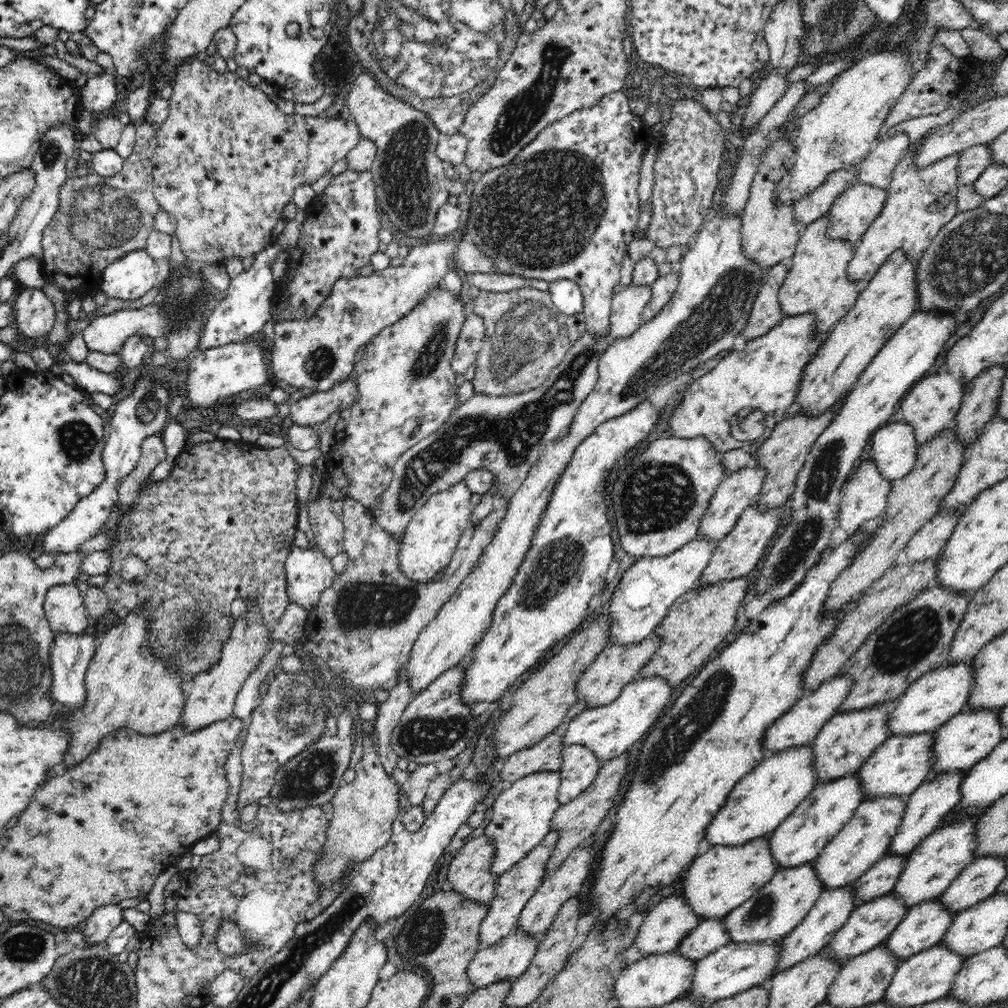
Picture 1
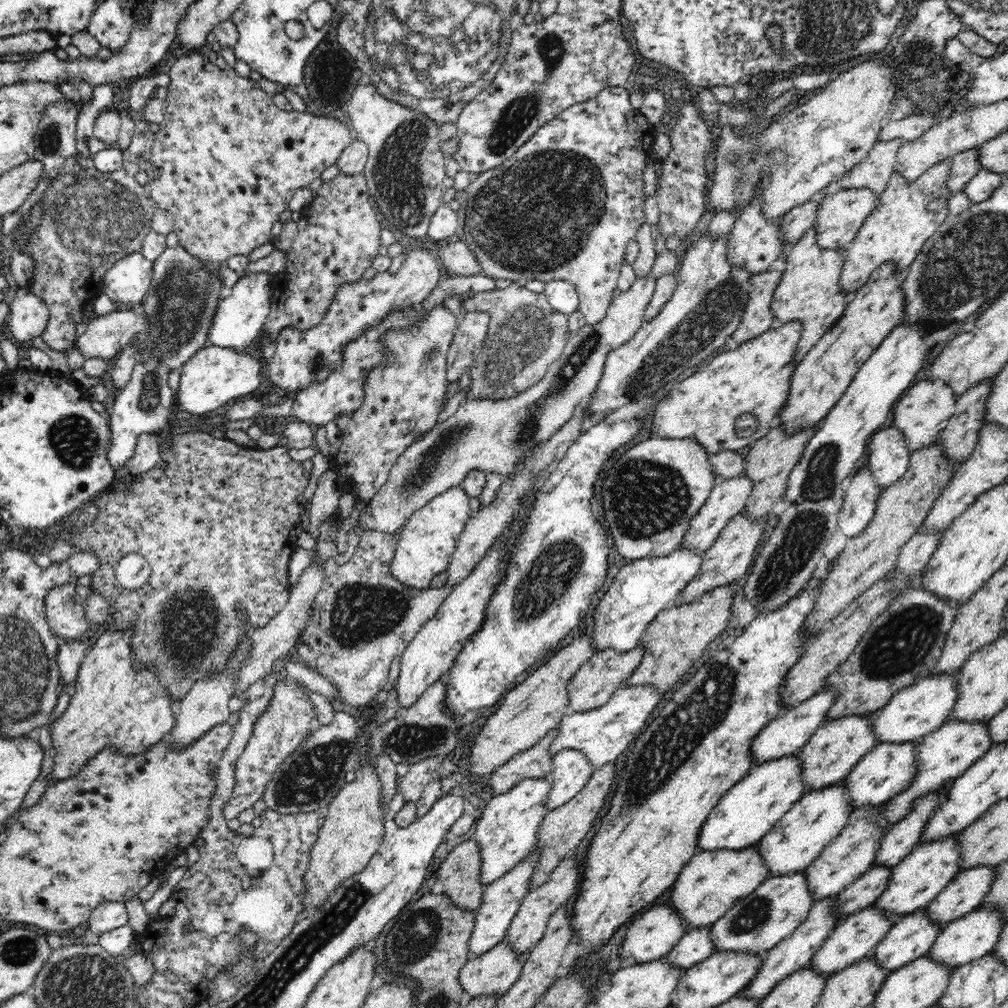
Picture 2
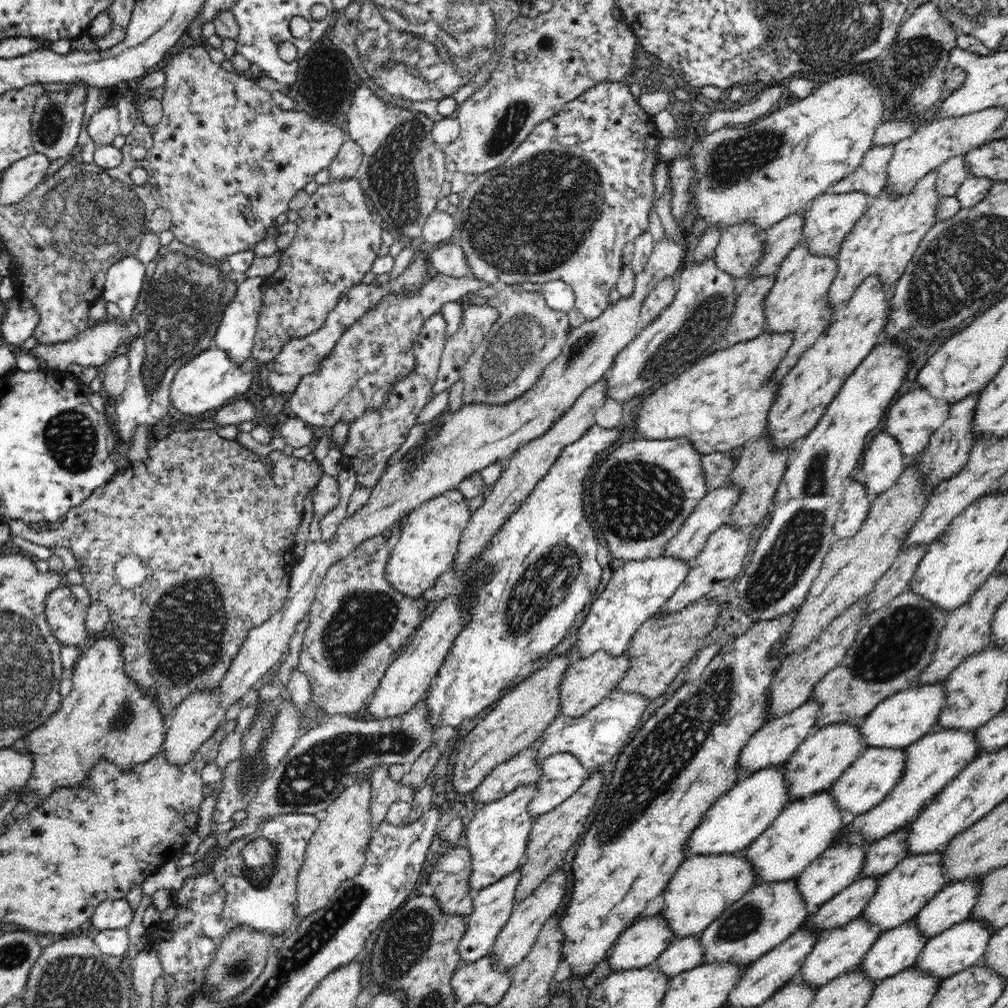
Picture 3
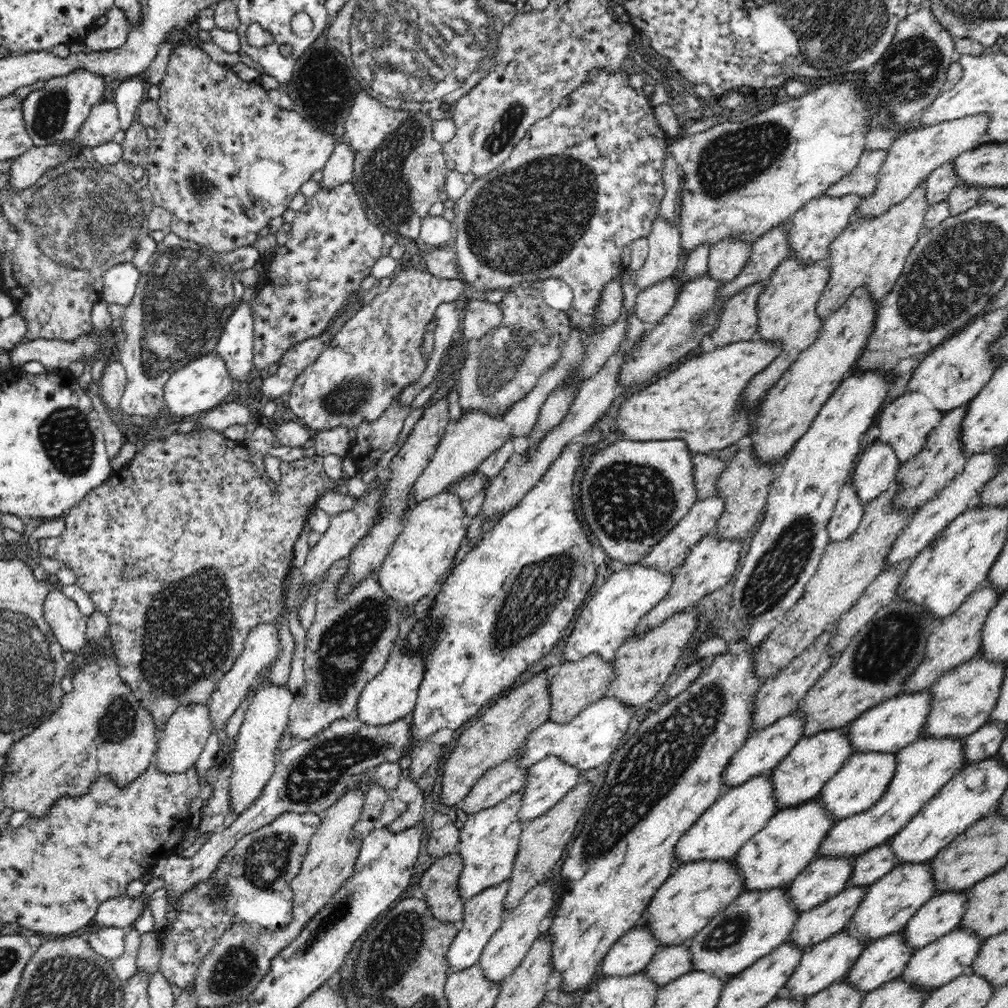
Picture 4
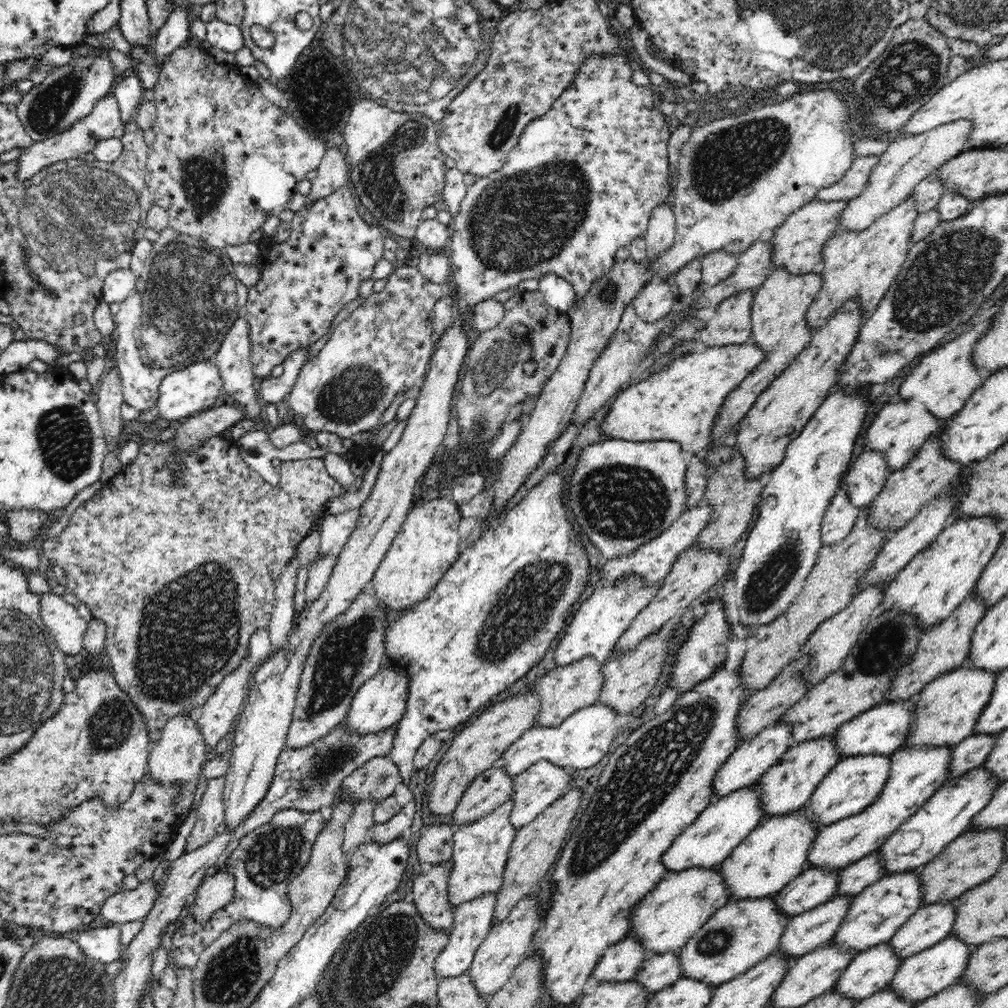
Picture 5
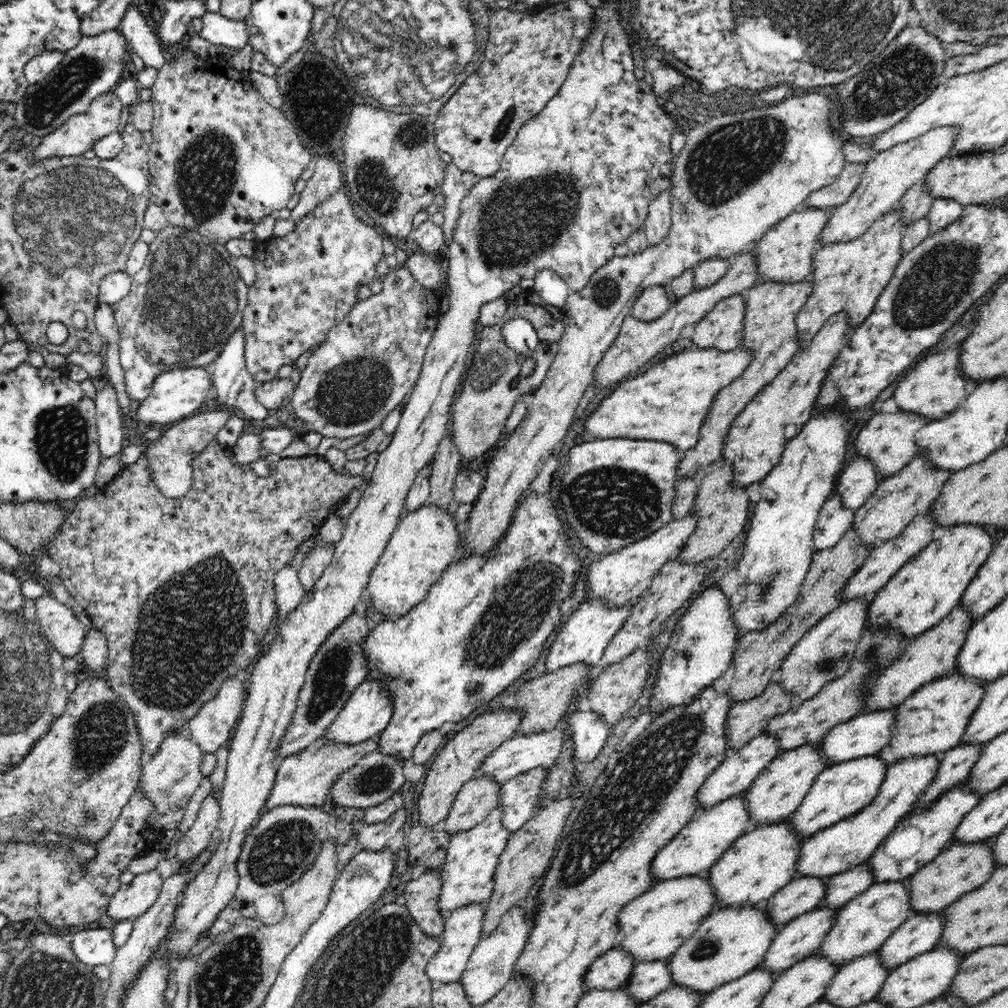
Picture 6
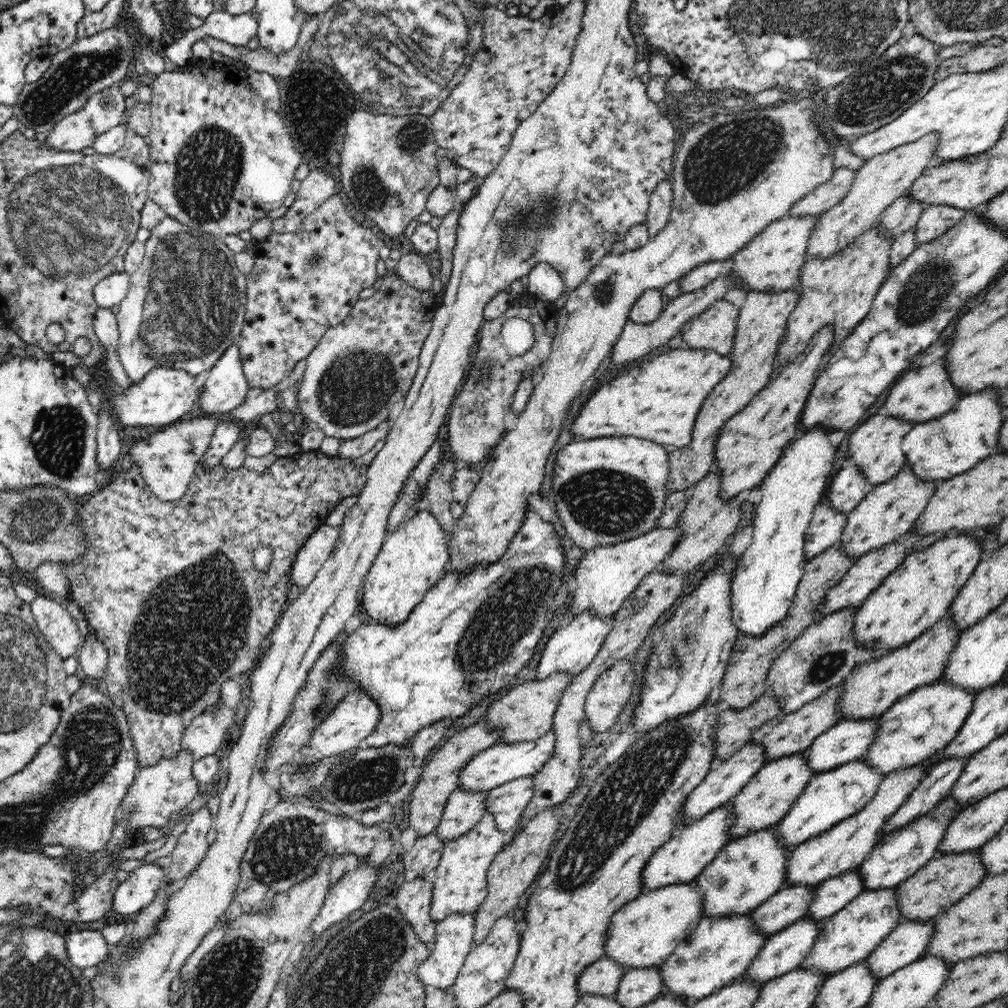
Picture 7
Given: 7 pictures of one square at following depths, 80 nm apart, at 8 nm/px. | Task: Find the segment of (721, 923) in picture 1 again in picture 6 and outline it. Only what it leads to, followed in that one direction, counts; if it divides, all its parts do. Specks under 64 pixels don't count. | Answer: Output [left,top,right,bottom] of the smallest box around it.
[626,959,674,1003]

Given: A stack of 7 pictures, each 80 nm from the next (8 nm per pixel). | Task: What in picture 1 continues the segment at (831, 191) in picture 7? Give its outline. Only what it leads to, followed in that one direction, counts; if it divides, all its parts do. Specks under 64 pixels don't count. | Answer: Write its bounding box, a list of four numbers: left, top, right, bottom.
[857,131,910,189]

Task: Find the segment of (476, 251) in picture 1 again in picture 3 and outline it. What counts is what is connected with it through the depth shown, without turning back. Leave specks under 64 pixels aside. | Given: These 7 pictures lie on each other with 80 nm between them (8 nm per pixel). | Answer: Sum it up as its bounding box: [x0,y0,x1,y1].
[426,242,474,277]

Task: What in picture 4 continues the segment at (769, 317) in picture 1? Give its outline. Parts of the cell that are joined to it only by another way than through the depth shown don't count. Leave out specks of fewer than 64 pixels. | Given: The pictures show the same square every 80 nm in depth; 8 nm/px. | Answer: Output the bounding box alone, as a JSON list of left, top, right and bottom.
[711,282,766,347]

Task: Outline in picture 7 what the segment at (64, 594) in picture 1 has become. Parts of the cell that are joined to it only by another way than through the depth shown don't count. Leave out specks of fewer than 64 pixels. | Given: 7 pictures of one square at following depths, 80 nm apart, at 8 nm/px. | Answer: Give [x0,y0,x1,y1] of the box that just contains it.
[31,595,82,658]

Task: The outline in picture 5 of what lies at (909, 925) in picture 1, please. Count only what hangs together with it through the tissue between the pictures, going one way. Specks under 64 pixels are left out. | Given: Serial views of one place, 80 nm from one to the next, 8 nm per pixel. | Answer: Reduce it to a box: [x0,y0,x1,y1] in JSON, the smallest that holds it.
[834,940,903,1000]

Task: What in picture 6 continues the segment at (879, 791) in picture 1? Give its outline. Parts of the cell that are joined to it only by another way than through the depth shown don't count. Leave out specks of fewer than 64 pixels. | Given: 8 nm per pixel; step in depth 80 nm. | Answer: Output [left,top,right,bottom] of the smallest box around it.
[790,756,888,838]

